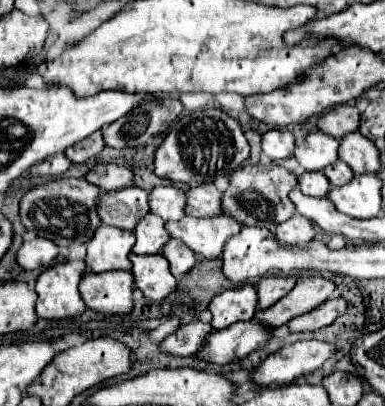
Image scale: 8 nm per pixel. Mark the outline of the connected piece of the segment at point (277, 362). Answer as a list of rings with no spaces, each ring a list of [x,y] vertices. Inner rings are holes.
[[[296,341],[282,347],[280,351],[270,353],[254,371],[252,381],[258,387],[270,385],[288,385],[294,377],[312,373],[324,365],[336,353],[332,343],[324,341]]]

